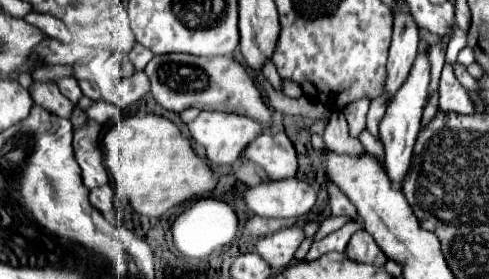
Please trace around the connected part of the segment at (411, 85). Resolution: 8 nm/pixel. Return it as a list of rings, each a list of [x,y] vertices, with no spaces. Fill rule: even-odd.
[[[420,41],[418,55],[416,55],[416,61],[412,65],[412,73],[408,73],[408,81],[404,81],[400,91],[396,91],[394,97],[390,99],[386,115],[382,117],[382,121],[378,125],[380,141],[382,141],[384,151],[386,151],[386,171],[388,171],[390,181],[394,181],[394,183],[402,183],[402,179],[408,173],[410,159],[412,159],[412,147],[414,147],[416,135],[420,131],[422,113],[424,113],[424,107],[426,107],[426,101],[428,101],[430,67],[428,67],[428,61],[424,61],[424,49],[428,49],[428,43]]]

